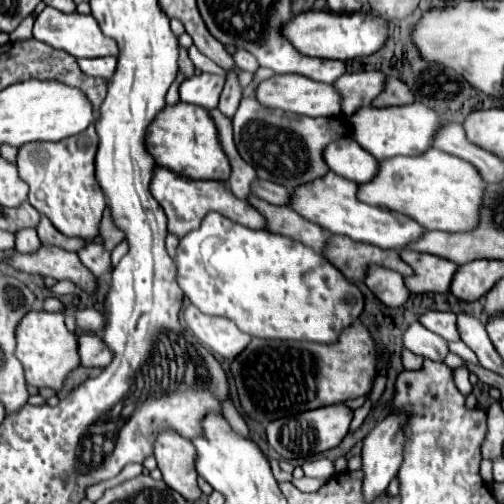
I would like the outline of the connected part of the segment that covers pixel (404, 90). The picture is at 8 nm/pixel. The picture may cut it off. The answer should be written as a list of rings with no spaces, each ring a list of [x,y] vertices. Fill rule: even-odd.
[[[386,78],[384,86],[386,88],[380,92],[380,98],[376,98],[376,102],[372,102],[372,106],[386,108],[386,106],[404,106],[404,104],[414,102],[414,94],[398,78]]]

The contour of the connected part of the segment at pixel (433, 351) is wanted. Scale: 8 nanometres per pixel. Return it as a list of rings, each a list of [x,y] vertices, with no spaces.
[[[414,322],[404,332],[404,346],[408,350],[412,350],[414,354],[420,354],[434,362],[442,362],[446,358],[446,354],[450,352],[448,342],[444,338],[440,338],[438,334],[426,330],[420,322]]]

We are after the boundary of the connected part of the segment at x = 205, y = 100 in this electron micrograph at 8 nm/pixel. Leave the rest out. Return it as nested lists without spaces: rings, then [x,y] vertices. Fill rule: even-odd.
[[[194,74],[180,86],[180,100],[202,106],[206,110],[216,108],[224,82],[226,80],[220,74]]]

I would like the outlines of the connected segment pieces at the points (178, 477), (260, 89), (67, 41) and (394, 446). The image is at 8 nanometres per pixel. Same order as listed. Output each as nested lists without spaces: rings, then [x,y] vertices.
[[[164,430],[158,436],[154,446],[154,456],[158,460],[158,468],[164,476],[164,482],[182,494],[186,500],[196,502],[202,496],[202,490],[196,484],[196,450],[190,440],[182,438],[172,430]]]
[[[284,74],[284,76],[272,76],[264,82],[260,82],[254,90],[254,98],[268,108],[280,108],[284,112],[302,114],[302,116],[340,116],[340,94],[330,84],[314,82],[300,74]]]
[[[46,6],[34,22],[34,38],[72,54],[74,58],[96,58],[96,56],[110,56],[110,54],[118,56],[116,42],[112,38],[106,38],[100,32],[100,26],[96,24],[96,20],[92,16],[82,16],[78,12],[64,14],[56,8]]]
[[[388,414],[364,438],[362,470],[364,470],[364,498],[370,502],[380,496],[390,480],[398,474],[404,454],[404,434],[400,434],[400,414]]]

